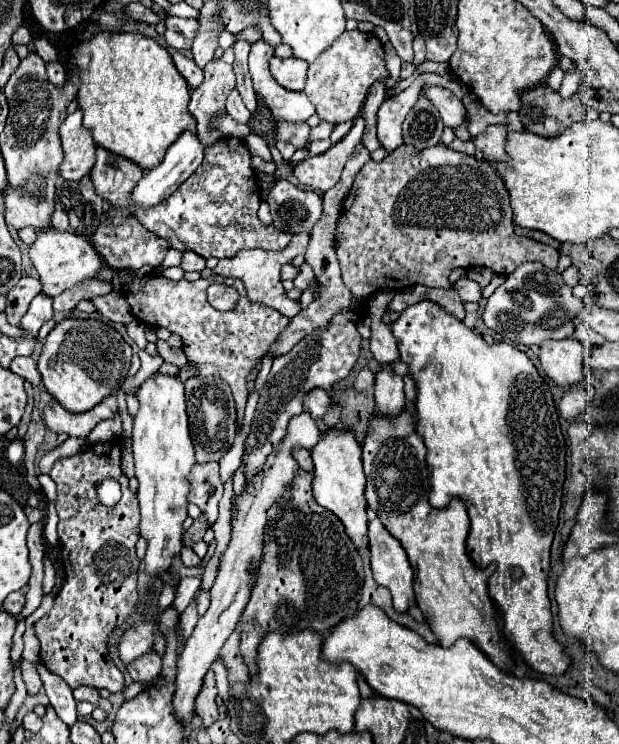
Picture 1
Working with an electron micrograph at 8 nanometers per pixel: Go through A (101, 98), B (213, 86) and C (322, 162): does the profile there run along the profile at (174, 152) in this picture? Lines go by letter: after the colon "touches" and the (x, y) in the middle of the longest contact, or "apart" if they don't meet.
A: touches (170, 146)
B: touches (200, 139)
C: apart

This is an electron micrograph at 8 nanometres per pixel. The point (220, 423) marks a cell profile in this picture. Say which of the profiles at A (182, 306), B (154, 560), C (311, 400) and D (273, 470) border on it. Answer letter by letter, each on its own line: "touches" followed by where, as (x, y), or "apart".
A: touches (229, 389)
B: touches (188, 422)
C: apart
D: apart

